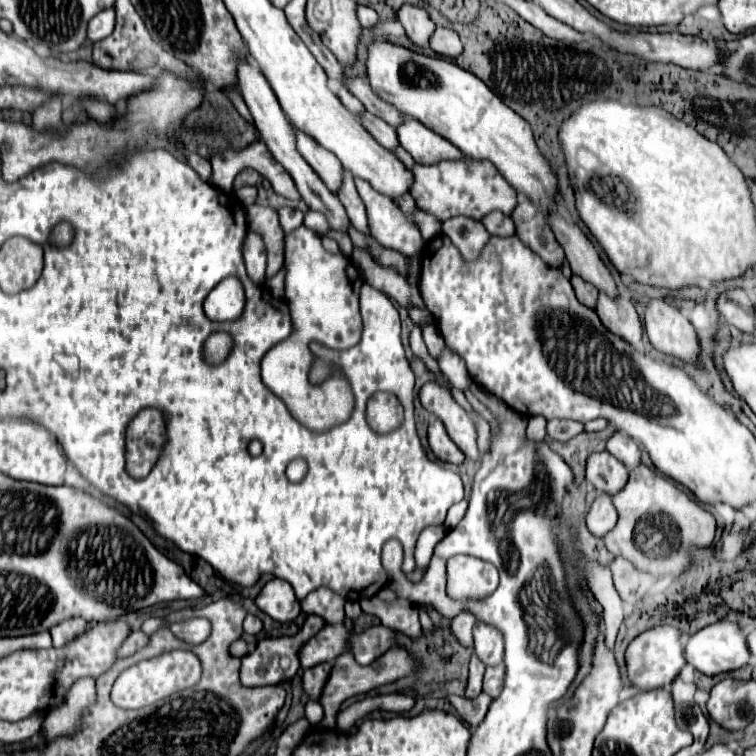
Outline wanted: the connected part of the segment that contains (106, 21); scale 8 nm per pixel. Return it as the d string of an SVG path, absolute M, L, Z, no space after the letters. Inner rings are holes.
M112 8L110 10L102 10L88 24L88 40L90 42L98 42L98 40L106 38L112 30L114 30L114 10Z

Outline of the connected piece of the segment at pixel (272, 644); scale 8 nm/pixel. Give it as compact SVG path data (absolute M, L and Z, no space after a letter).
M317 615L306 616L302 629L292 637L267 637L258 642L256 650L252 654L244 656L240 682L246 688L260 688L260 686L272 686L282 680L290 680L298 668L300 668L300 646L304 646L308 640L316 635L324 627L324 620Z

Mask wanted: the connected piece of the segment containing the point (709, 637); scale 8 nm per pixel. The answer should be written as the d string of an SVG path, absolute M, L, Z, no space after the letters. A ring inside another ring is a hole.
M720 620L716 624L710 624L702 630L698 630L686 644L686 660L694 668L698 668L702 674L714 676L722 672L732 672L750 662L750 650L746 646L746 636L742 634L740 624L730 620Z

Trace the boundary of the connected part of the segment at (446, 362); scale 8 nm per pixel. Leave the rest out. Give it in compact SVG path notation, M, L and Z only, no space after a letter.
M444 346L440 356L438 356L438 366L440 370L448 376L450 384L464 390L470 386L472 378L468 376L468 370L466 370L466 364L462 362L462 358L458 354L454 354L454 350L450 350L450 346Z

